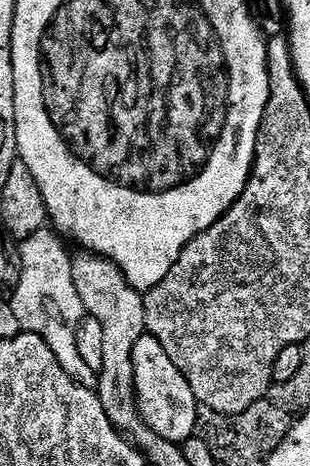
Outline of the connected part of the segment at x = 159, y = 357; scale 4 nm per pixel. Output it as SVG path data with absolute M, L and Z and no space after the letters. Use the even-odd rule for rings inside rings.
M146 334L138 346L134 346L134 382L140 416L154 434L179 445L197 435L198 401L194 390L190 390L190 382L186 382L182 370L174 366L158 338Z

